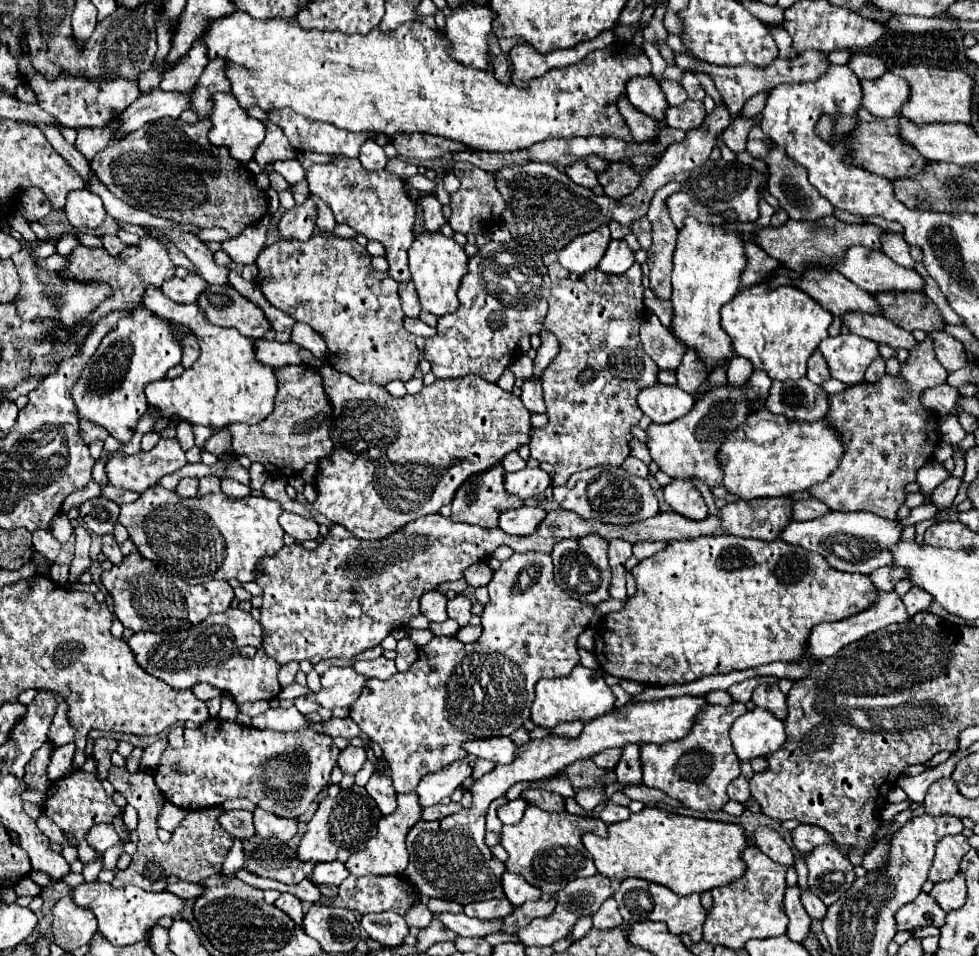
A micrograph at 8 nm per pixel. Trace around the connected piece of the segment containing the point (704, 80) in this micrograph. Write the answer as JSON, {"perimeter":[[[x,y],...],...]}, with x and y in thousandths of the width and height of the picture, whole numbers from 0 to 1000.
{"perimeter":[[[706,75],[706,77],[714,84],[714,88],[718,90],[718,94],[722,96],[722,100],[726,100],[726,103],[730,105],[730,111],[739,111],[739,103],[736,103],[736,98],[730,94],[728,82],[722,79],[722,77],[718,77],[718,75]]]}

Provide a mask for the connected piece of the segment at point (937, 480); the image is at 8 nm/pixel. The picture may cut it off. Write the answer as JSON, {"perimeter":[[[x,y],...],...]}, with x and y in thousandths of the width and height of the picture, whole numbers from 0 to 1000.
{"perimeter":[[[951,481],[937,492],[937,502],[935,504],[939,506],[941,516],[951,517],[961,504],[967,501],[967,498],[969,498],[969,494],[963,490],[963,485]]]}

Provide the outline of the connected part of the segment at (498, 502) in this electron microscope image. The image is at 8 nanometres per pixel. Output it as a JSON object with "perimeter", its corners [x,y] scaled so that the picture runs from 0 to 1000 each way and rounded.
{"perimeter":[[[506,485],[502,492],[495,492],[493,496],[483,496],[481,500],[477,500],[477,504],[473,504],[469,508],[469,513],[465,515],[465,521],[461,525],[463,527],[461,544],[487,548],[491,552],[508,552],[508,542],[514,533],[534,529],[534,523],[530,519],[518,517],[518,513],[514,510],[514,500],[516,500],[516,492],[512,485]]]}

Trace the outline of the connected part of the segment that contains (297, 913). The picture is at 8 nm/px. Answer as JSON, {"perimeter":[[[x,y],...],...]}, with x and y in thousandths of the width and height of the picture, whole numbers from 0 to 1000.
{"perimeter":[[[291,933],[291,935],[287,935],[287,937],[281,941],[281,948],[283,948],[285,952],[289,952],[301,967],[307,969],[307,964],[309,964],[309,952],[307,952],[307,941],[305,941],[305,939],[301,939],[299,935]]]}

